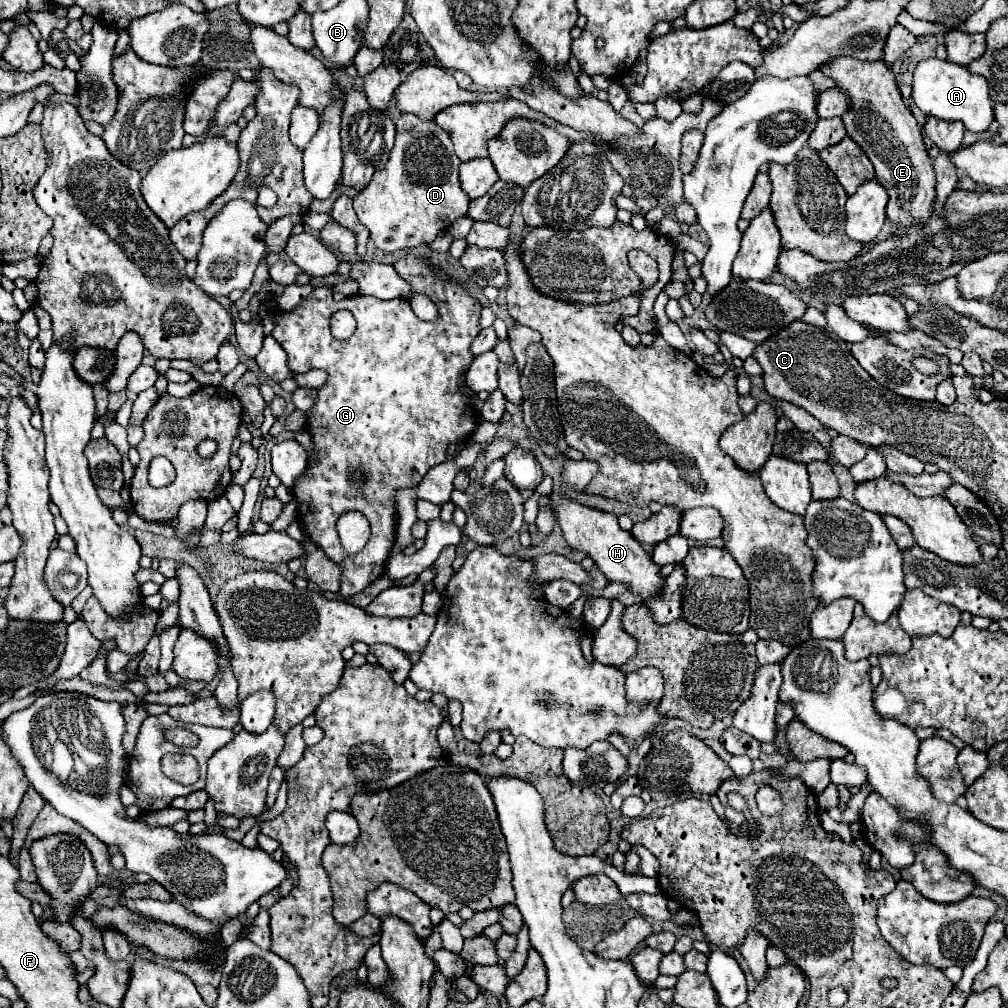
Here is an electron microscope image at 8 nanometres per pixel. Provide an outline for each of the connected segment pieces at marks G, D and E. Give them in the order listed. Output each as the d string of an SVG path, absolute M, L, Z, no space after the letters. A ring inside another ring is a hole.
M407 255L407 257L397 257L395 263L393 263L395 271L399 273L401 279L405 279L409 285L411 285L411 293L421 293L421 295L427 295L435 305L437 305L437 311L439 311L439 317L435 321L421 321L413 309L411 309L411 303L403 297L397 297L397 299L391 299L391 301L381 301L377 297L371 297L371 295L353 295L353 297L345 297L343 301L335 301L333 299L333 287L317 287L311 291L311 295L307 299L303 299L295 309L291 311L279 311L275 307L271 307L271 313L273 313L273 319L275 319L275 329L273 329L273 337L275 341L279 341L279 345L285 349L287 353L287 365L293 373L307 373L311 369L323 369L327 371L327 381L323 387L317 389L317 399L315 399L315 405L305 413L305 419L307 419L307 425L305 425L305 431L311 435L311 443L313 443L313 451L311 451L311 457L309 457L309 465L307 469L303 471L303 477L299 477L299 481L295 481L293 485L293 497L297 501L297 521L299 525L303 523L303 531L309 535L309 539L319 545L325 555L331 559L331 561L337 561L339 567L343 567L343 577L341 577L341 589L339 589L339 595L343 597L353 597L357 593L361 593L369 583L373 583L377 577L381 577L385 573L385 563L391 555L391 547L395 543L395 527L397 527L397 521L399 521L399 511L397 511L397 501L395 501L395 493L399 489L405 489L405 487L417 487L421 483L421 479L425 477L425 473L443 463L443 461L449 461L449 459L455 459L457 453L469 443L471 439L471 433L475 431L475 427L479 425L479 413L475 411L475 407L471 407L471 403L467 403L467 395L461 391L461 375L469 369L471 361L473 361L473 353L471 353L471 343L473 339L479 335L481 327L479 327L479 317L481 317L481 303L477 299L473 299L465 289L461 289L461 285L447 277L445 273L437 271L435 265L431 265L429 259L425 257L419 257L419 255ZM341 309L347 309L353 313L355 321L357 321L357 329L355 333L345 339L345 341L339 341L331 335L329 331L329 319L333 313L341 311ZM455 443L457 445L457 453L455 455L449 455L447 453L447 447ZM353 473L361 473L363 477L363 487L357 485L353 481ZM347 511L359 511L367 517L367 521L371 523L371 537L367 541L367 545L355 553L355 555L349 555L343 547L341 547L341 541L339 541L339 535L337 535L337 529L335 529L335 523L337 519L347 513Z
M401 115L395 123L395 147L389 153L385 167L377 169L371 183L353 199L359 221L369 229L369 239L381 251L399 251L411 249L417 245L429 245L441 231L447 231L457 217L463 217L469 209L471 199L459 185L459 157L453 151L449 135L435 123L423 121L415 115Z
M839 57L823 65L821 73L835 79L839 89L851 97L851 111L843 115L843 124L847 135L859 143L871 159L877 173L875 179L889 193L887 217L897 229L907 229L917 221L927 221L935 197L935 173L919 125L913 113L903 105L891 69L883 61L867 63L853 57Z

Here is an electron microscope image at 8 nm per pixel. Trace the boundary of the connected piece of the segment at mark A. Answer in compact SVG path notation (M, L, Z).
M923 59L913 75L913 101L915 105L931 117L943 121L963 121L965 129L973 133L987 131L993 117L993 105L989 99L989 87L985 77L969 73L965 67L941 61L941 59Z

